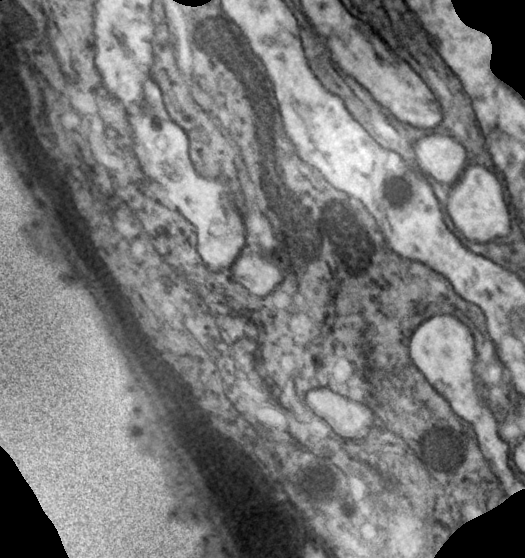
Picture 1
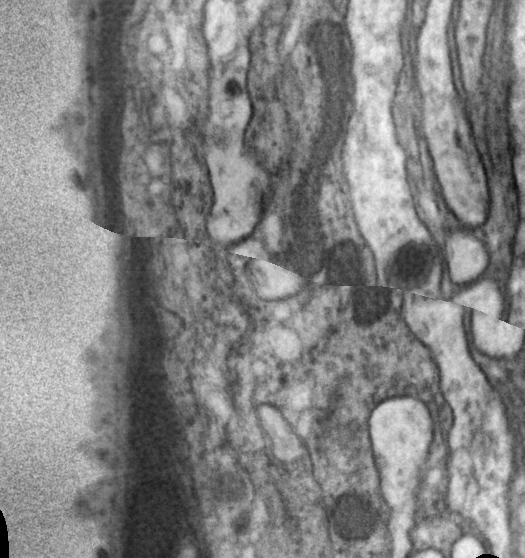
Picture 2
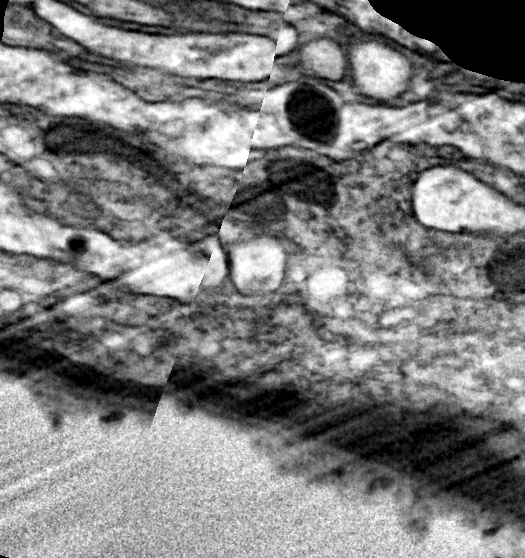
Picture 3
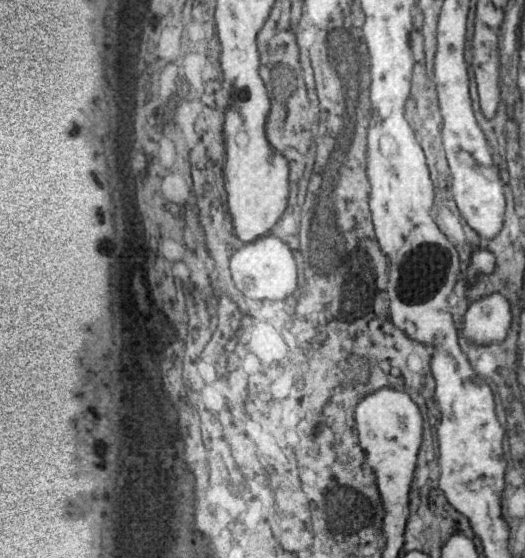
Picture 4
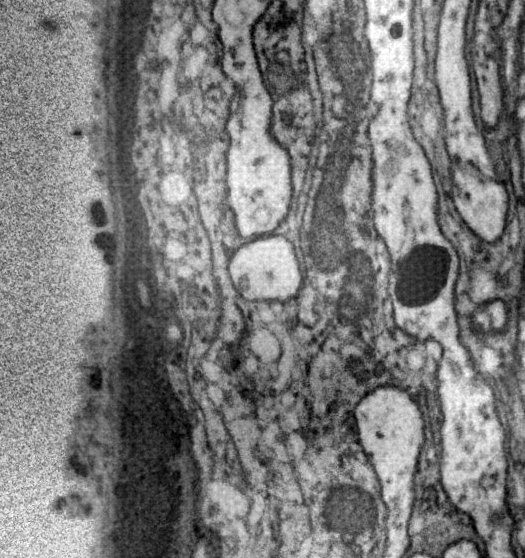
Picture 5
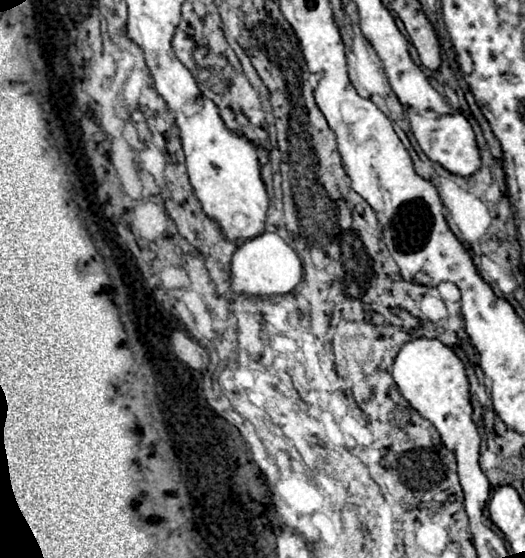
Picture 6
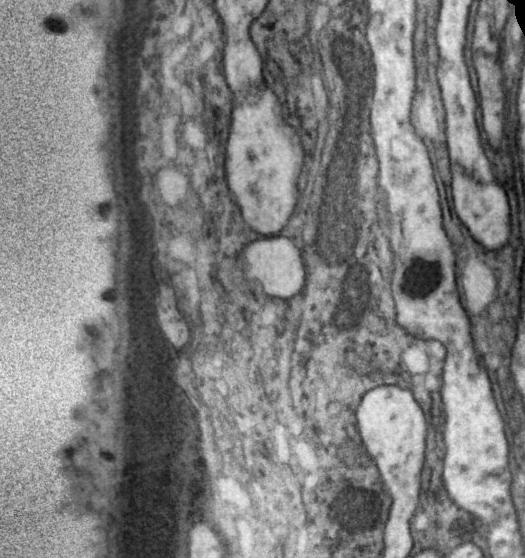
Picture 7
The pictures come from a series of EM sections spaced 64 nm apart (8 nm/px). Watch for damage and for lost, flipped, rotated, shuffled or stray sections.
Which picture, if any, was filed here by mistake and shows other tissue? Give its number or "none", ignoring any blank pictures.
none

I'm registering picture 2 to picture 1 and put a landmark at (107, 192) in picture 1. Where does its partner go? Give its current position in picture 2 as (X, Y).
(155, 124)

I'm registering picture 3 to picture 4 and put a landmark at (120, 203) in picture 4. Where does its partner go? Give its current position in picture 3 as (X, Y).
(140, 399)

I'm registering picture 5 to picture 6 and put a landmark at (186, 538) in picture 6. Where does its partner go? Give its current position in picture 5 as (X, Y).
(108, 500)

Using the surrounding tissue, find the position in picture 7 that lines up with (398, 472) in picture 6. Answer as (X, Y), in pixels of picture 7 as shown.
(330, 505)

